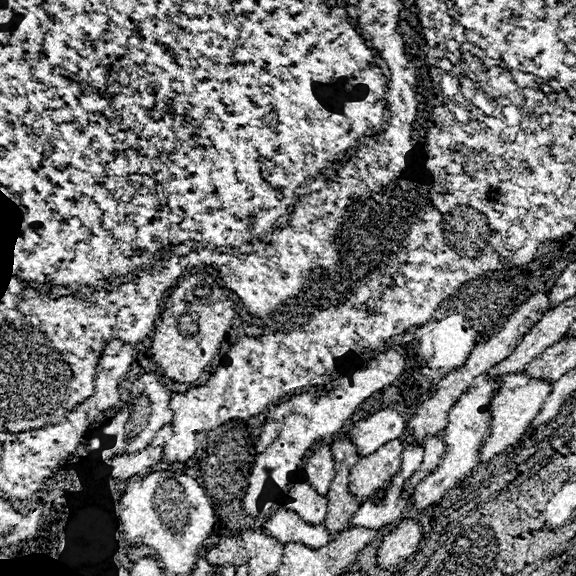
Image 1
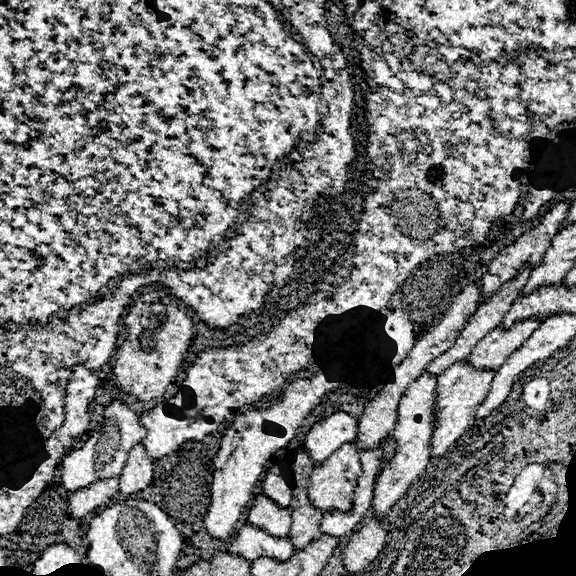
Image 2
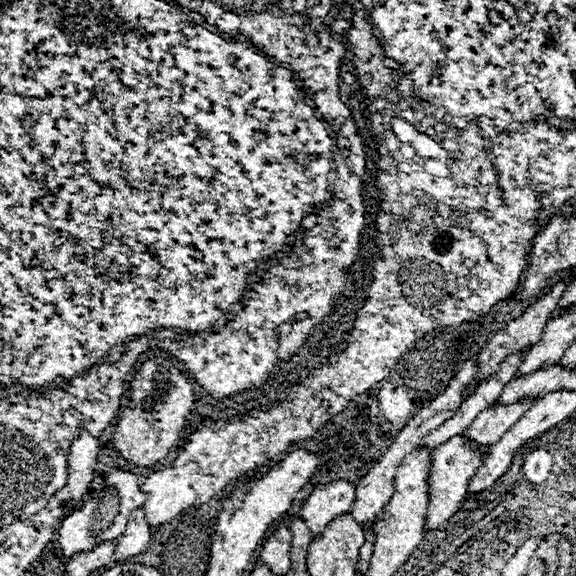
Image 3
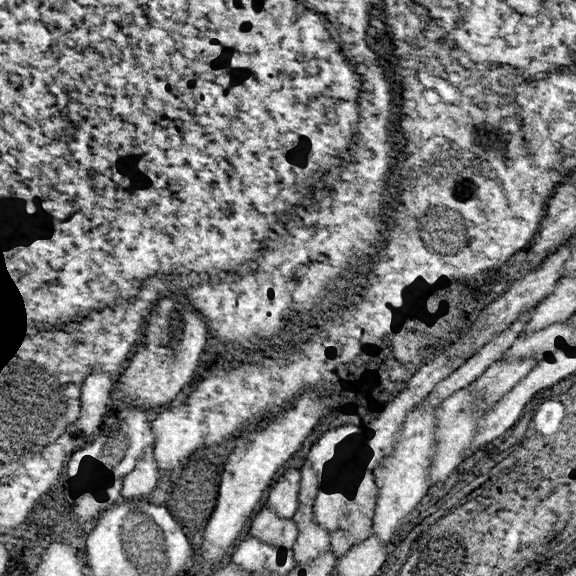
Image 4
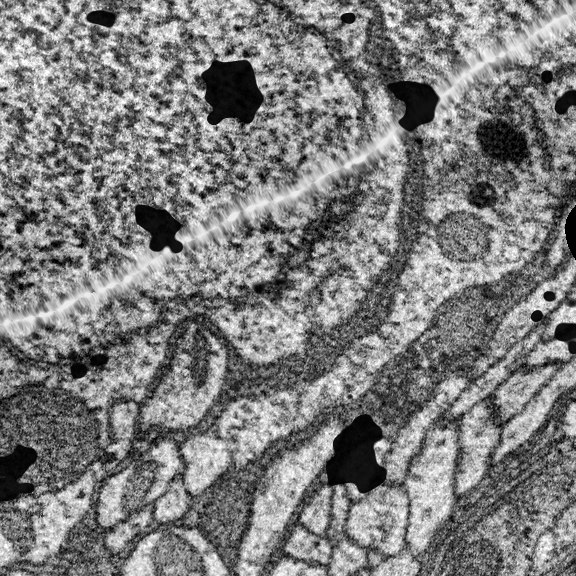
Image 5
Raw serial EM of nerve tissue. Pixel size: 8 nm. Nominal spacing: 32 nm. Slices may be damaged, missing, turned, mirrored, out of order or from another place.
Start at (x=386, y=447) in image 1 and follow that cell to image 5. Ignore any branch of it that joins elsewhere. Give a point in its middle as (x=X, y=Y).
(x=381, y=520)

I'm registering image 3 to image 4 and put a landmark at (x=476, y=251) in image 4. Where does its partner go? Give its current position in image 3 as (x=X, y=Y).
(x=459, y=304)

